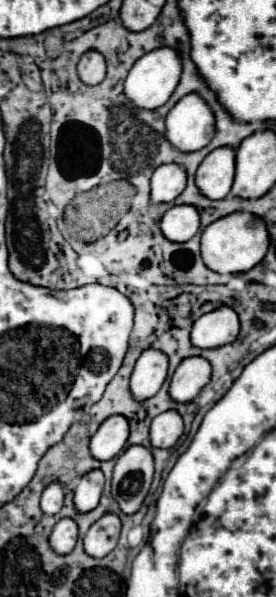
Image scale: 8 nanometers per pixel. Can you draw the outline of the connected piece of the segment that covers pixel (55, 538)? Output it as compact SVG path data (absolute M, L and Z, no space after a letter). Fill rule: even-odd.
M63 517L55 527L53 533L49 537L51 547L59 553L59 555L67 555L73 551L75 543L77 543L77 523L71 517Z

